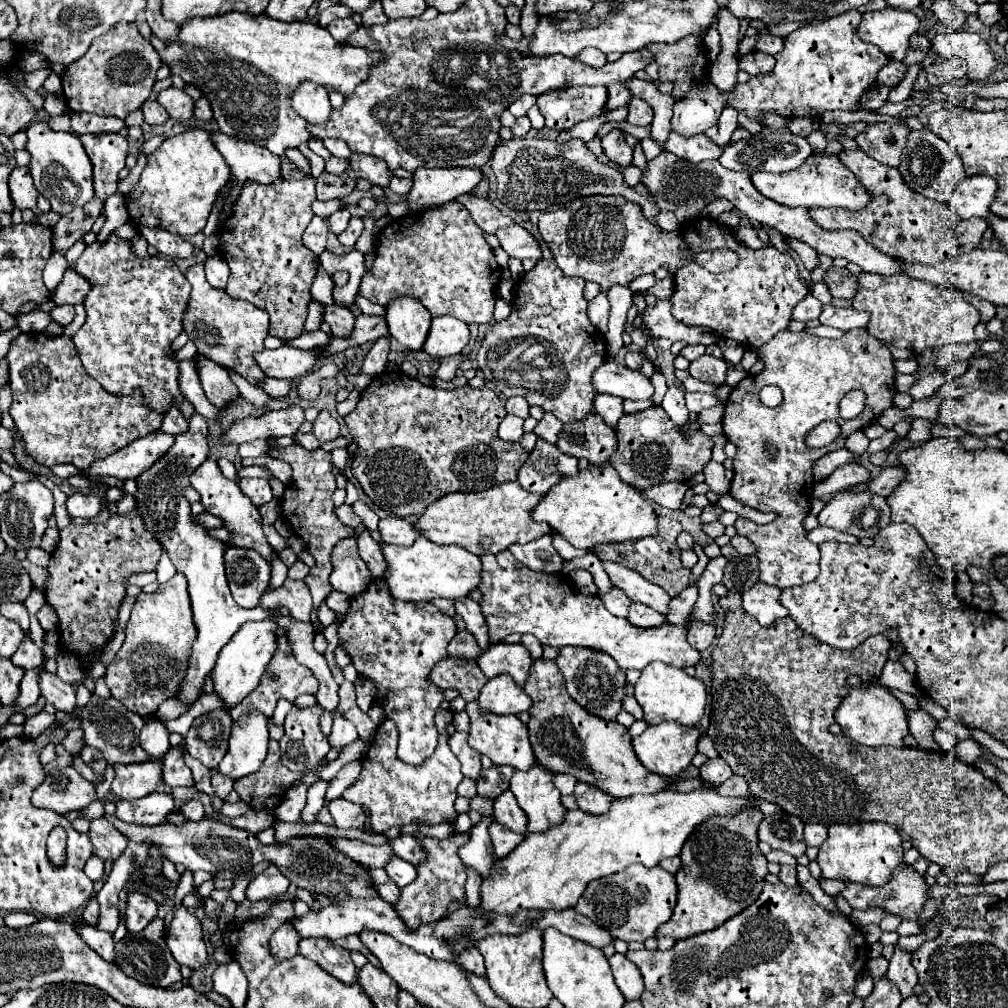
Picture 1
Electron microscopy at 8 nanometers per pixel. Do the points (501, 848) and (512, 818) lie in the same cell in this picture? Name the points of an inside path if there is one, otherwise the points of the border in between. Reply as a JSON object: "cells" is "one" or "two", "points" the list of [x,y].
{"cells":"two","points":[[495,820],[514,833],[526,834]]}

